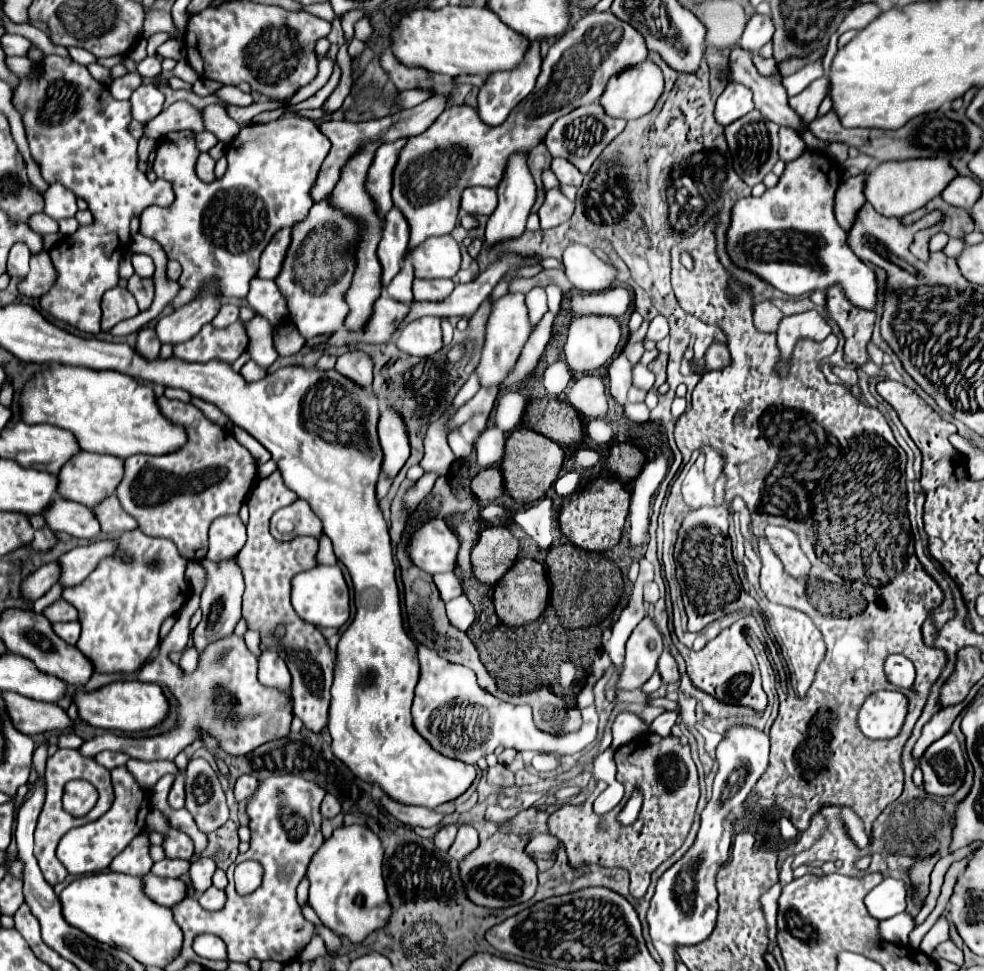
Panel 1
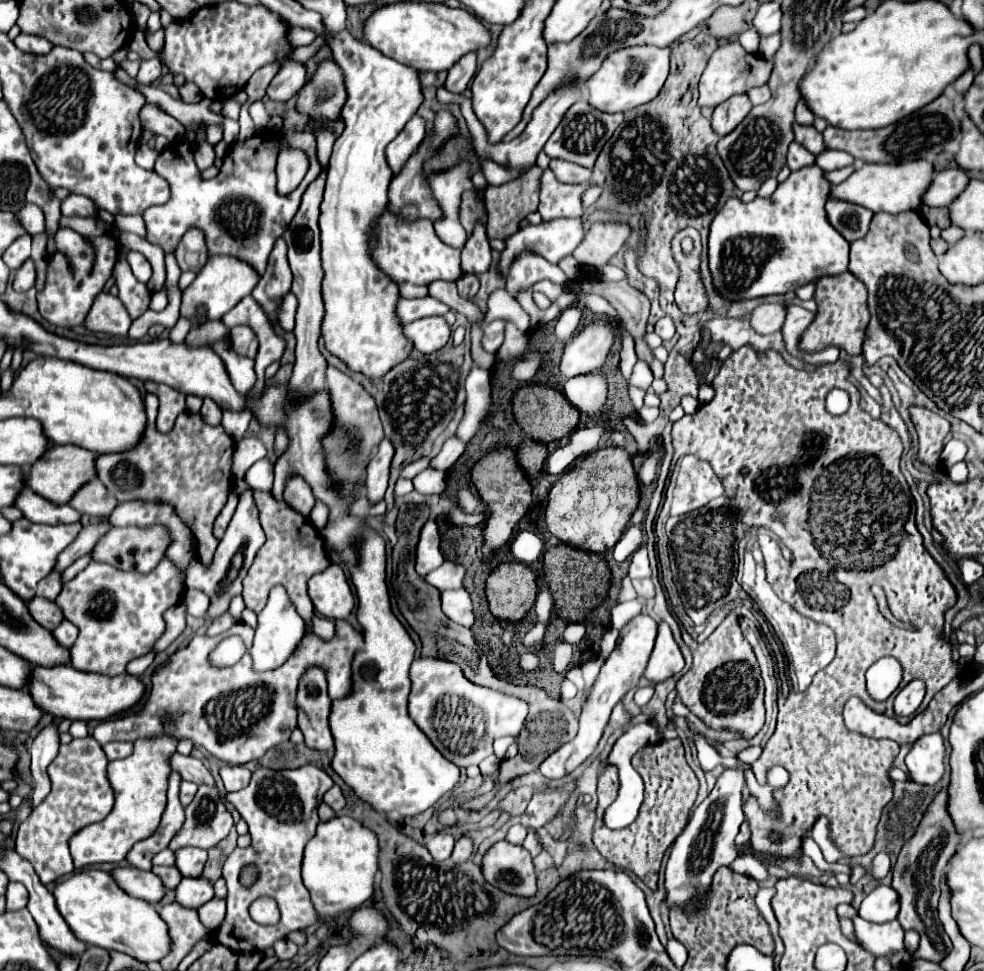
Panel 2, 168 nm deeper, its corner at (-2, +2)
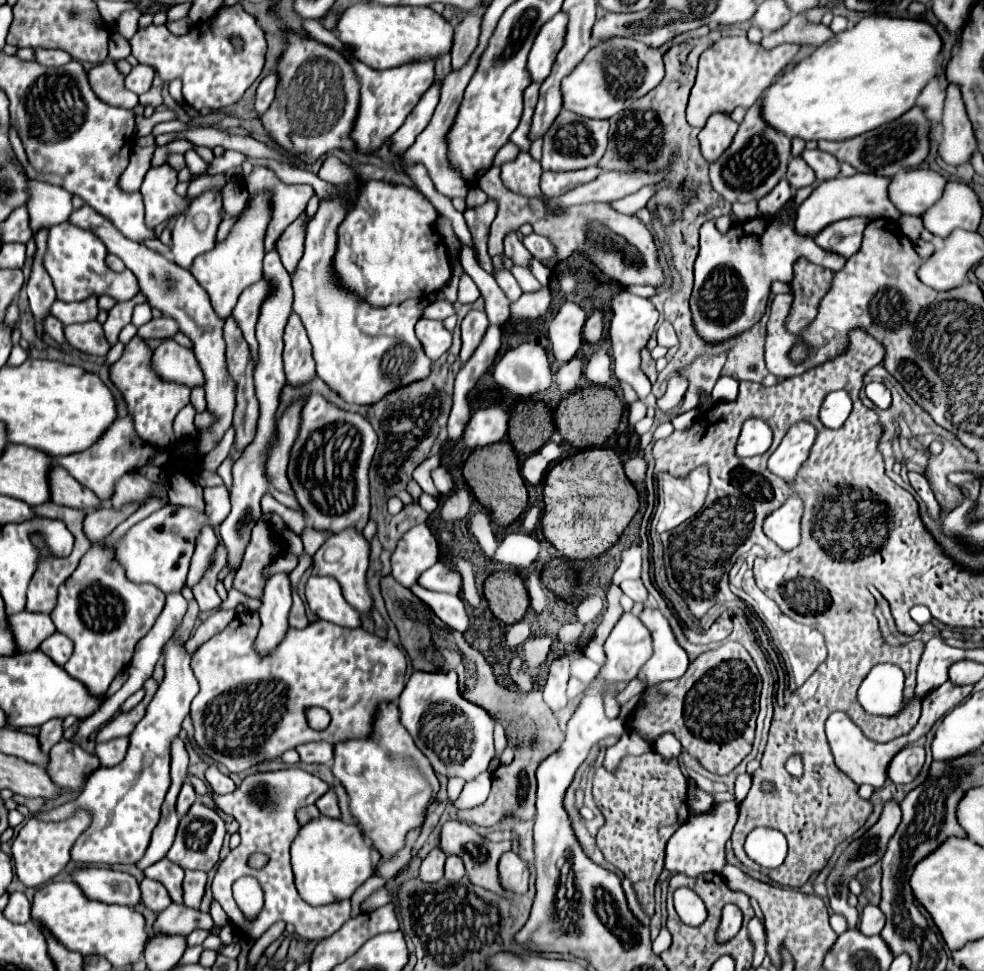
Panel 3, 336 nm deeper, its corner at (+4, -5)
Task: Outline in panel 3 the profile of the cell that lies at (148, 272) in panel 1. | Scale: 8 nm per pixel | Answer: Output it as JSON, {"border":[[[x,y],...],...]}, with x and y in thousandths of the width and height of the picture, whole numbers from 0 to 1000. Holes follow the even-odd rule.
{"border":[[[59,231],[57,235],[51,235],[49,239],[49,253],[45,262],[45,278],[55,290],[59,309],[63,311],[83,311],[91,305],[112,305],[118,311],[134,309],[142,297],[138,292],[138,286],[134,280],[126,278],[116,282],[108,274],[110,260],[104,248],[90,237],[79,235],[75,231]]]}

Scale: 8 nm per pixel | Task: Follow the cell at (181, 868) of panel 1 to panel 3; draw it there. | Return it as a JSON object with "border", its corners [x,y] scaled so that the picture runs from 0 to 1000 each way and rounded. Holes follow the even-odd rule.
{"border":[[[146,904],[146,906],[142,908],[142,917],[144,917],[144,931],[146,931],[150,937],[159,939],[159,941],[165,939],[165,937],[169,937],[169,935],[175,931],[169,915],[167,915],[163,908],[159,908],[159,906]]]}

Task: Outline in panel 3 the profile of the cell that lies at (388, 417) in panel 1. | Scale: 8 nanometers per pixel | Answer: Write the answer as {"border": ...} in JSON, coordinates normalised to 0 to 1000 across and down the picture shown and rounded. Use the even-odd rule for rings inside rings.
{"border":[[[354,544],[354,548],[346,548],[341,552],[335,552],[325,566],[319,571],[319,587],[317,591],[323,593],[339,593],[350,608],[350,616],[368,632],[368,634],[376,634],[378,626],[380,626],[380,618],[378,612],[374,610],[372,604],[372,589],[374,589],[374,573],[376,573],[376,560],[372,558],[372,554],[362,548],[360,544]]]}

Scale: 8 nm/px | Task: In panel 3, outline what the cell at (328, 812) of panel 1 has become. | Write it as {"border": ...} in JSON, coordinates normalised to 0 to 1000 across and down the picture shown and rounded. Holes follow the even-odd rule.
{"border":[[[335,812],[323,826],[321,826],[325,838],[333,840],[333,842],[346,842],[346,830],[343,830],[343,820],[341,816]]]}

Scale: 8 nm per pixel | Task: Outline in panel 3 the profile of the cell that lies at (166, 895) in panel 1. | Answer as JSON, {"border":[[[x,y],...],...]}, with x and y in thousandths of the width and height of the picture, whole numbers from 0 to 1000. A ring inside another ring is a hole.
{"border":[[[89,892],[75,896],[71,904],[91,927],[100,927],[108,931],[124,931],[124,933],[136,933],[142,929],[140,908],[136,902],[128,898]]]}

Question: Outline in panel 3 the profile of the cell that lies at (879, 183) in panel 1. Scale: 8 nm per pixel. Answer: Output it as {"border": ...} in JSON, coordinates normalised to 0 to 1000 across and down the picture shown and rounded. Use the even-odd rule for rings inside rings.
{"border":[[[868,179],[866,183],[852,181],[850,185],[841,185],[837,189],[831,189],[831,194],[827,194],[825,200],[811,214],[807,237],[813,243],[827,245],[841,231],[846,231],[850,227],[866,225],[866,222],[878,222],[878,225],[898,222],[898,225],[913,227],[915,218],[911,218],[911,214],[907,214],[900,194],[902,194],[902,183],[894,183],[894,181],[886,181],[886,179]]]}

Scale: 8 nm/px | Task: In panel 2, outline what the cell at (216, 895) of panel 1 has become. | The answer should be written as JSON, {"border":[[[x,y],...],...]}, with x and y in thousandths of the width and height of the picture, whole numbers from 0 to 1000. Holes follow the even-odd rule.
{"border":[[[215,924],[209,932],[205,932],[201,936],[201,942],[203,942],[203,949],[211,957],[217,957],[217,953],[224,953],[226,946],[228,946],[228,942],[230,942],[230,926]]]}

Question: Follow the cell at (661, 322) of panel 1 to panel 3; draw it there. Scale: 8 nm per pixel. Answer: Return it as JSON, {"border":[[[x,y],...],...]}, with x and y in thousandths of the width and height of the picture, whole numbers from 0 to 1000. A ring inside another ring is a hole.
{"border":[[[675,330],[671,334],[671,338],[667,340],[667,348],[669,348],[669,354],[677,356],[677,358],[683,358],[685,354],[689,354],[689,346],[687,346],[687,342],[679,330]]]}

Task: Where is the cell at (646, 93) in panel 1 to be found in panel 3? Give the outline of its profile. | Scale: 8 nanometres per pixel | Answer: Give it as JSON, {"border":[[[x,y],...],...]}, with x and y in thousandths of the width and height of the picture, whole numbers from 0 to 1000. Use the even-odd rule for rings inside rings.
{"border":[[[622,37],[600,49],[600,54],[585,66],[585,70],[571,82],[571,107],[593,122],[622,122],[624,117],[638,111],[644,103],[659,97],[675,80],[675,54],[691,39],[681,41],[671,49],[661,49],[642,39]]]}

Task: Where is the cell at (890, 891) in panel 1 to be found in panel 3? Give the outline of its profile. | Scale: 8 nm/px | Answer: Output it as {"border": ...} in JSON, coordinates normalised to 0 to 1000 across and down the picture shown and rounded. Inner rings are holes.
{"border":[[[882,931],[874,943],[874,960],[878,964],[890,964],[898,956],[898,941],[892,933]]]}

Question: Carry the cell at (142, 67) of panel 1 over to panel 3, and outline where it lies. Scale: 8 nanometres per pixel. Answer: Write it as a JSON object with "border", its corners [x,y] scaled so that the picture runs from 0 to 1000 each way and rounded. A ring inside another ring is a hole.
{"border":[[[140,66],[134,70],[134,74],[128,78],[128,91],[136,97],[146,97],[152,93],[157,82],[157,70],[148,66]]]}

